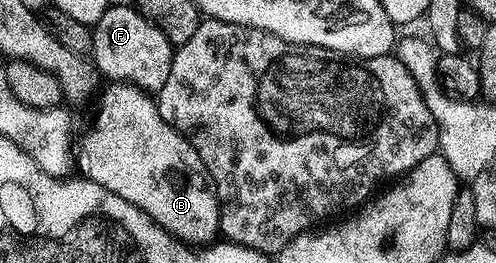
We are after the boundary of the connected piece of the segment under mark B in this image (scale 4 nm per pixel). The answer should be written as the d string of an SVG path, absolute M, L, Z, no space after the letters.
M112 81L112 82L109 82L107 86L108 88L106 88L105 91L102 92L100 95L100 108L97 109L96 116L94 116L92 119L92 128L90 128L89 131L86 132L85 135L81 137L81 139L80 139L80 136L78 139L78 167L81 167L81 169L84 170L81 172L83 172L86 178L89 179L90 181L94 181L98 185L102 185L106 189L110 189L110 193L118 193L118 197L122 197L122 201L130 201L130 205L134 205L138 209L142 209L142 213L146 213L146 217L150 217L151 219L153 219L154 222L157 225L159 225L159 227L161 227L162 229L166 229L173 237L175 237L175 239L178 239L181 242L187 243L189 245L211 244L213 240L217 238L217 235L220 229L220 203L216 199L216 193L212 189L212 185L208 176L204 174L204 166L201 165L200 159L198 158L198 156L196 156L195 151L189 148L187 139L185 139L183 135L179 135L178 132L176 132L176 130L174 130L174 128L171 127L167 123L167 121L165 121L165 119L161 117L161 115L158 113L158 109L156 108L156 100L155 98L153 98L151 94L149 94L149 92L142 91L140 90L140 88L134 87L130 83L118 83L118 82Z

